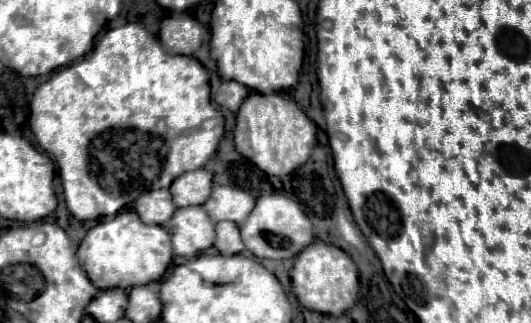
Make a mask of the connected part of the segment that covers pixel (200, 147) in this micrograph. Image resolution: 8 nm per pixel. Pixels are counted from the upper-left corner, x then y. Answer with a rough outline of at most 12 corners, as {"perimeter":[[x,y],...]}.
{"perimeter":[[141,23],[39,85],[79,221],[201,169],[209,73]]}

